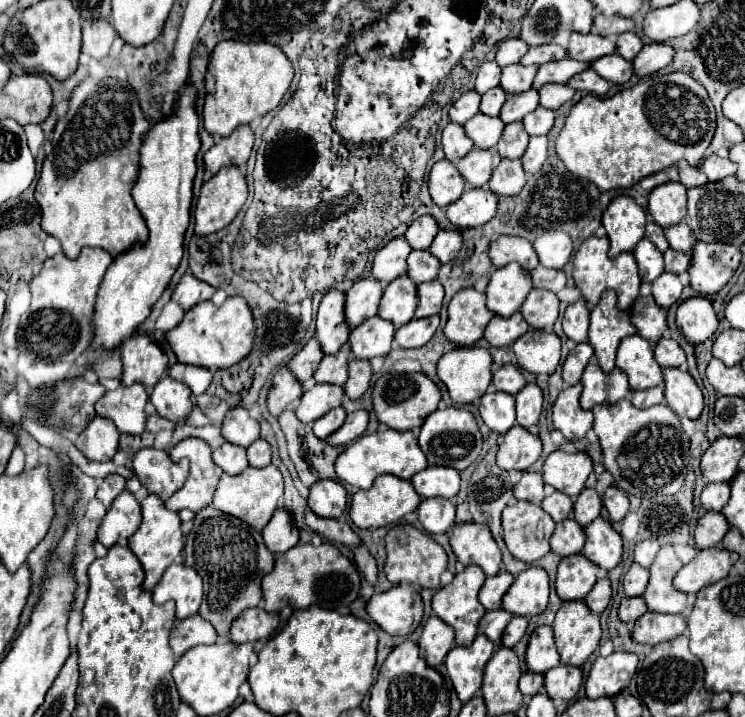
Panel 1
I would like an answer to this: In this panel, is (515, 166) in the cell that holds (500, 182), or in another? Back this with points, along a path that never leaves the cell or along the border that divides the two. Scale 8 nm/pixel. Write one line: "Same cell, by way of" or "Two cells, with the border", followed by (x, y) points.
Same cell, by way of (514, 179)

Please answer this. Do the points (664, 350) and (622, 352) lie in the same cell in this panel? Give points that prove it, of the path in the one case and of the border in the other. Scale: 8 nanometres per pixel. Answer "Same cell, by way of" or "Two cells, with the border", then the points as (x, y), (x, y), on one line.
Two cells, with the border (654, 344), (655, 361), (657, 361), (657, 363), (661, 366), (661, 369), (663, 370)

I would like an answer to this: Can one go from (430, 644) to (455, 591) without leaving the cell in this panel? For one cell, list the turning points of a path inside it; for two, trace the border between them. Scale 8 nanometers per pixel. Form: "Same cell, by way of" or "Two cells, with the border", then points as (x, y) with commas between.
Two cells, with the border (433, 615), (439, 617), (443, 623), (453, 628), (455, 632), (455, 645)

